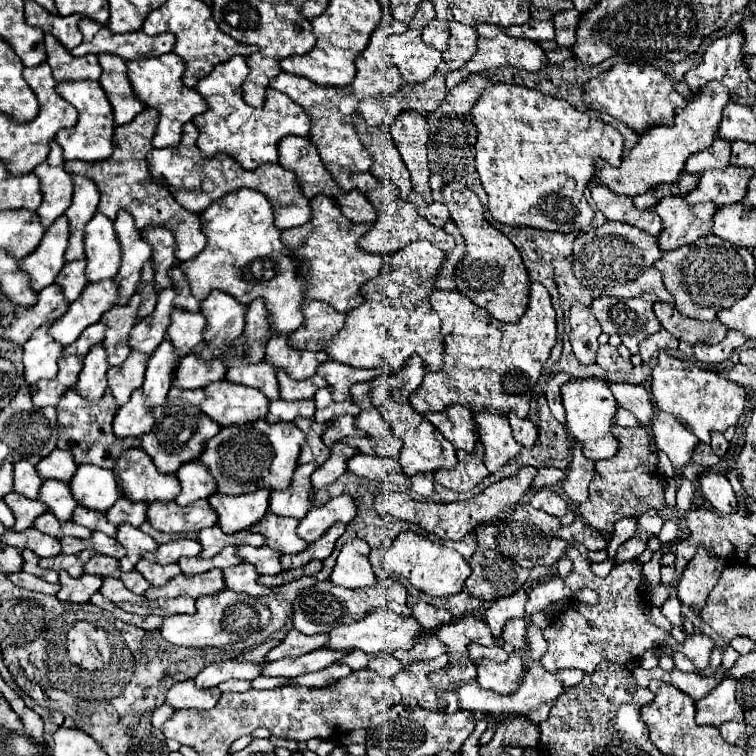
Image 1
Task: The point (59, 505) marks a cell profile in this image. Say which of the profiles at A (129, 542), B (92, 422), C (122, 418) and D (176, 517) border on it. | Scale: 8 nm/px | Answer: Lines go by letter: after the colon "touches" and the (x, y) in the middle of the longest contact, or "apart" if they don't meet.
A: apart
B: apart
C: apart
D: apart

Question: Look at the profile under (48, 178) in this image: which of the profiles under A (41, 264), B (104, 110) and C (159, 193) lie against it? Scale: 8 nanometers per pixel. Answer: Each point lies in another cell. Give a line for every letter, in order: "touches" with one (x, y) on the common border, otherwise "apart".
A: touches (54, 221)
B: touches (60, 147)
C: touches (64, 169)

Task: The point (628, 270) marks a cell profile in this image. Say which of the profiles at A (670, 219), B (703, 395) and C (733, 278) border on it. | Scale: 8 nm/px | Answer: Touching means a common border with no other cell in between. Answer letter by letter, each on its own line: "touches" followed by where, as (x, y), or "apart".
A: touches (658, 244)
B: apart
C: touches (661, 277)

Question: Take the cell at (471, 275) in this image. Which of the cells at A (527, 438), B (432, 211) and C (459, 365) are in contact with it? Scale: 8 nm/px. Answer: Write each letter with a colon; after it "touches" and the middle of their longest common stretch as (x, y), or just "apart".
A: apart
B: touches (447, 210)
C: touches (490, 313)

